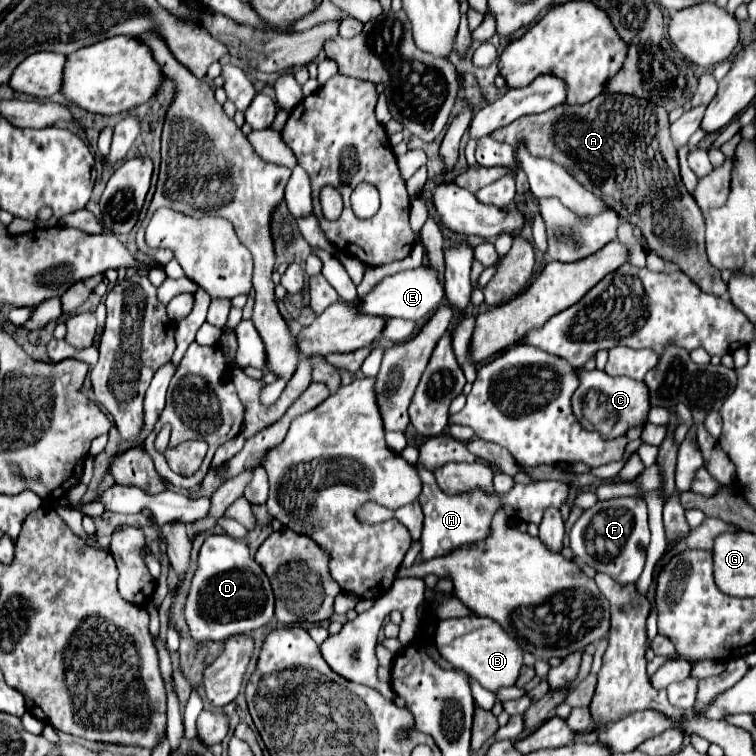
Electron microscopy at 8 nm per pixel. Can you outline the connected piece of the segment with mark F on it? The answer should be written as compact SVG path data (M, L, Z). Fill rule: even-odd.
M612 498L588 508L570 530L570 548L578 564L588 564L596 572L608 574L618 584L636 584L644 570L650 528L646 522L646 502L642 498Z

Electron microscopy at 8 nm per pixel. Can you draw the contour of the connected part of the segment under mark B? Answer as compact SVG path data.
M464 616L464 618L452 618L452 620L440 620L436 622L436 636L434 636L436 648L444 660L454 664L454 668L464 670L472 678L476 678L486 690L494 692L502 686L514 686L518 672L522 668L522 650L500 630L498 622L492 622L492 618L482 616Z

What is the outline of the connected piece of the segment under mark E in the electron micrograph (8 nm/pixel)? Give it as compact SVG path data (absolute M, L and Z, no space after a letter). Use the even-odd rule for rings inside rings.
M428 266L416 270L402 270L398 274L386 276L380 280L366 296L358 298L358 312L364 316L382 316L382 318L404 318L404 320L422 320L432 314L442 304L442 284L438 274Z

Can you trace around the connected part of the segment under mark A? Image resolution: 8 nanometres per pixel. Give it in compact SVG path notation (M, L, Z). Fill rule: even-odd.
M600 94L582 106L560 104L542 114L522 116L494 130L490 136L514 148L524 140L532 154L560 162L592 194L612 206L620 218L638 226L650 248L664 262L676 264L702 292L714 296L726 294L720 270L708 262L704 216L680 178L676 146L670 138L670 122L664 106L628 94Z

